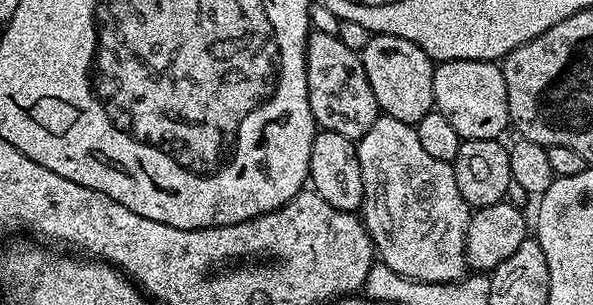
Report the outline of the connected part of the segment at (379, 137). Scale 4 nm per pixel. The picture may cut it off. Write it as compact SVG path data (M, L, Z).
M383 115L376 120L374 127L370 127L370 131L366 131L366 135L360 138L356 145L356 154L358 155L358 163L362 167L362 183L364 184L362 220L364 228L372 236L372 244L382 264L390 267L390 271L398 271L398 275L406 275L415 281L450 283L451 281L461 280L469 268L468 257L464 253L464 244L468 234L470 206L466 203L466 199L462 199L462 191L458 191L458 179L454 179L454 171L451 164L442 159L434 159L422 148L422 142L418 140L418 131L415 125L407 125L402 123L402 119L394 119Z

